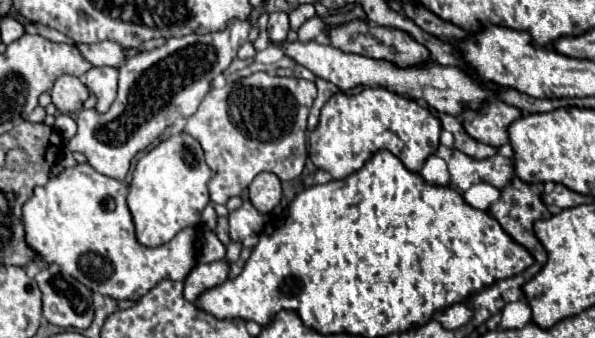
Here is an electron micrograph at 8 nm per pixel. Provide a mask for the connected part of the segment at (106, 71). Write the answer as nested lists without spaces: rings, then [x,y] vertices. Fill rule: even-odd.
[[[91,67],[83,75],[83,83],[93,95],[97,95],[97,111],[105,113],[117,97],[117,69],[115,67]]]

